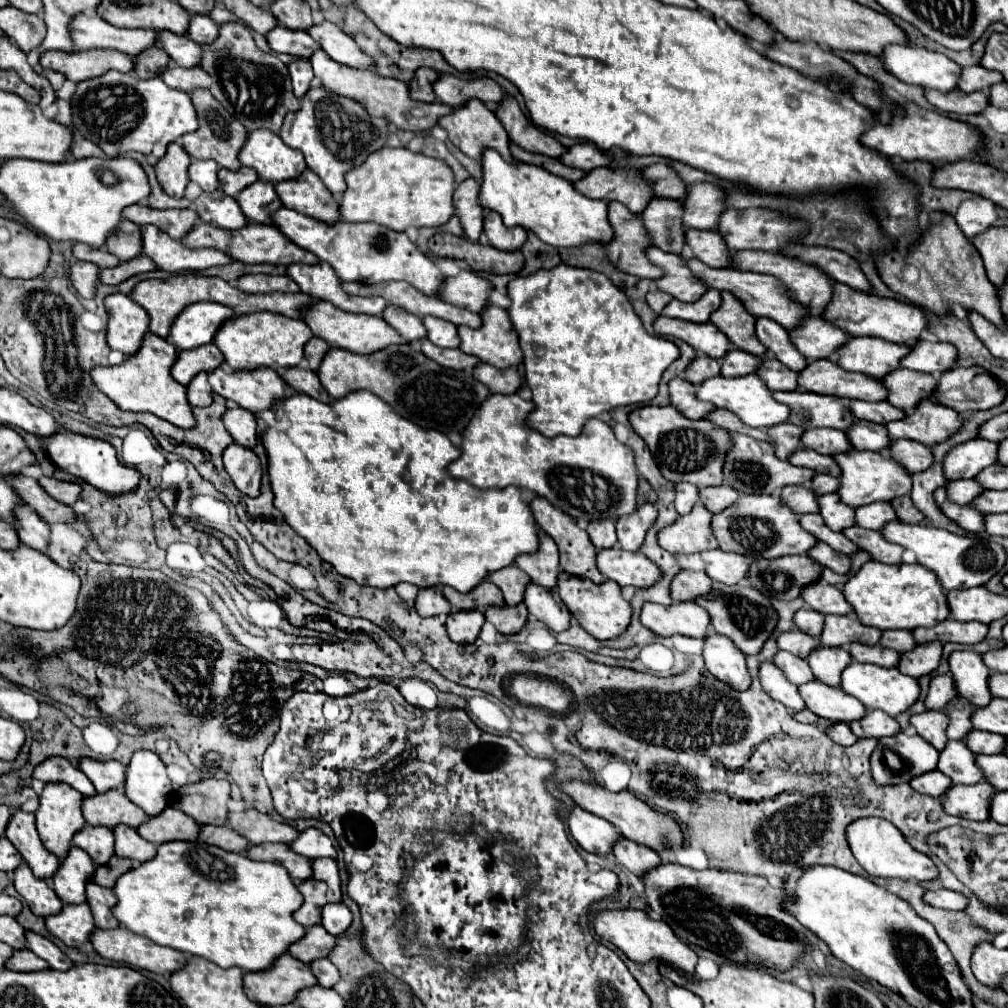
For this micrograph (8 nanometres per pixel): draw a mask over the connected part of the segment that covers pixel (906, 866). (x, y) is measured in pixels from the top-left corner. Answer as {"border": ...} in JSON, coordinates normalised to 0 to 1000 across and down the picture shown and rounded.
{"border":[[[860,811],[852,813],[850,816],[844,816],[844,820],[840,820],[840,832],[852,858],[866,870],[894,870],[902,874],[924,874],[932,870],[932,862],[928,860],[924,850],[900,838],[892,822],[878,813]]]}

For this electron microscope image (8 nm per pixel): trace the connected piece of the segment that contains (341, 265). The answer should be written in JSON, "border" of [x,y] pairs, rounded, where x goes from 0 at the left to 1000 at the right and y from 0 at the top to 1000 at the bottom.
{"border":[[[285,205],[273,211],[273,225],[281,229],[293,243],[313,251],[316,259],[324,259],[340,279],[372,283],[380,279],[404,279],[424,293],[434,293],[441,281],[441,273],[434,263],[422,255],[412,241],[406,239],[402,231],[388,229],[372,221],[344,221],[322,223],[311,215],[299,213]]]}

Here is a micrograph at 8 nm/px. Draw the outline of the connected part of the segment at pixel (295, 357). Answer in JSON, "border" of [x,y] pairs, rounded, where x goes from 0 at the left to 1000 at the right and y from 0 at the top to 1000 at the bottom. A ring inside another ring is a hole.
{"border":[[[253,311],[239,313],[231,318],[225,318],[213,332],[213,342],[221,348],[225,360],[221,366],[225,368],[253,368],[257,364],[273,366],[281,370],[287,364],[295,364],[301,356],[301,344],[311,334],[309,326],[299,316],[285,316],[283,313],[269,311]]]}

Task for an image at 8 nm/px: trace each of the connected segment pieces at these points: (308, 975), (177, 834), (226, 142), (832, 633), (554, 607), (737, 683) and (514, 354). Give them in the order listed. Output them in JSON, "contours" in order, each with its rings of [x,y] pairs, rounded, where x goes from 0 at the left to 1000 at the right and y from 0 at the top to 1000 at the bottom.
{"contours":[[[[285,947],[277,949],[277,955],[265,963],[243,965],[243,983],[249,993],[261,999],[291,995],[295,985],[303,979],[314,977],[314,969],[307,957]]],[[[166,801],[162,809],[150,811],[146,816],[142,816],[142,820],[136,822],[142,832],[154,838],[166,834],[197,834],[197,824],[199,818],[174,801]]],[[[193,90],[189,92],[189,98],[193,102],[193,108],[195,108],[195,114],[197,114],[197,130],[193,132],[186,132],[180,136],[182,140],[182,148],[191,156],[191,158],[211,158],[215,160],[219,166],[223,168],[229,168],[229,170],[235,170],[239,166],[235,154],[239,150],[239,146],[243,144],[245,140],[245,128],[233,118],[229,116],[219,104],[217,100],[207,92],[207,90]]],[[[848,608],[844,610],[818,610],[818,624],[813,632],[820,642],[836,642],[846,636],[858,640],[870,640],[874,626],[862,620],[856,620]]],[[[527,578],[527,582],[523,582],[523,590],[521,590],[519,598],[523,600],[525,610],[535,614],[537,618],[541,618],[547,626],[557,628],[557,626],[564,624],[566,608],[555,594],[553,586],[539,584],[539,582]]],[[[703,630],[699,634],[697,654],[701,664],[727,682],[729,686],[739,686],[745,680],[745,670],[741,664],[739,650],[729,642],[729,638],[717,630]]],[[[485,303],[481,309],[477,309],[477,314],[479,322],[475,326],[455,324],[455,346],[493,366],[519,360],[519,348],[515,344],[515,334],[509,326],[505,311],[493,303]]]]}

